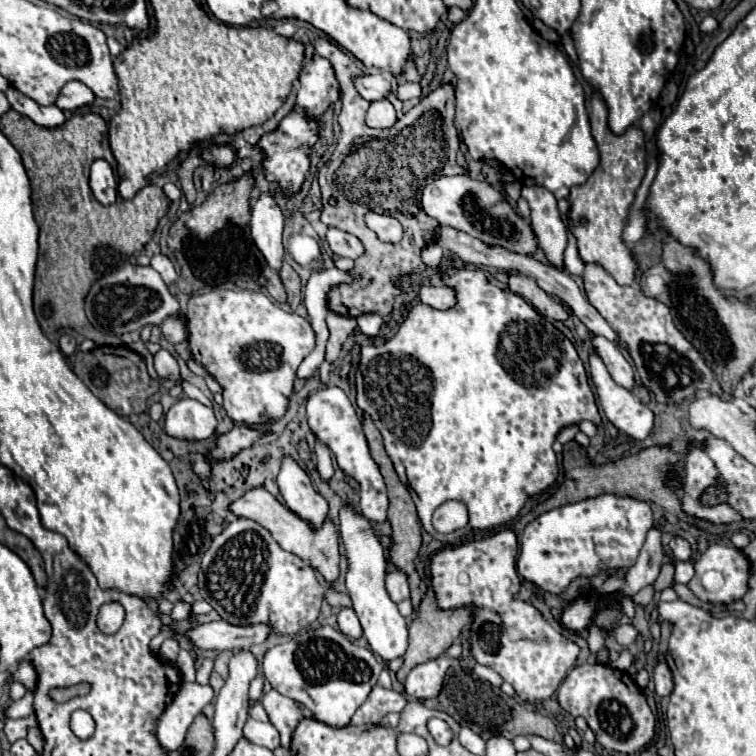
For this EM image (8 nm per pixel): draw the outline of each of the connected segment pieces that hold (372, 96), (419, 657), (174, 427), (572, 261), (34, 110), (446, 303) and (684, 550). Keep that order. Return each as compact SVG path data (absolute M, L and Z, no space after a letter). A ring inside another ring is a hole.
M375 73L355 77L355 87L361 93L361 97L367 101L381 101L381 99L389 97L389 93L393 93L391 83L387 79L383 79L381 75L375 75Z
M429 589L425 593L423 601L421 601L417 617L409 625L409 649L405 653L405 665L397 671L399 681L405 681L407 673L413 667L417 667L417 665L421 665L425 661L441 657L451 647L451 643L461 635L463 627L471 623L471 615L473 615L473 605L467 605L467 607L461 607L461 609L439 609L435 593Z
M189 397L179 399L165 415L163 431L175 439L205 441L217 429L217 417L213 409L193 401Z
M571 232L568 233L568 243L567 249L565 249L565 255L563 255L563 263L565 263L567 273L581 277L581 271L583 271L585 263L583 263L583 261L581 261L581 257L579 257L577 241L575 241L575 237L573 237Z
M9 87L7 89L7 101L9 105L19 111L21 115L29 117L33 123L41 125L41 127L59 127L65 123L65 115L63 111L57 107L57 105L49 105L49 107L43 107L39 103L35 103L33 99L29 99L27 95L21 95L17 89Z
M421 287L419 289L419 297L425 305L433 307L433 309L451 309L457 303L455 291L451 287Z
M673 536L669 541L669 549L673 551L673 555L680 561L688 561L692 557L691 545L680 536Z

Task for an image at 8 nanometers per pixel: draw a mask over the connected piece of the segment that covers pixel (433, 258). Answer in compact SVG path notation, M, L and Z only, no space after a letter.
M431 243L429 247L425 247L425 251L421 253L423 257L423 263L427 267L433 267L433 269L439 269L441 267L441 257L443 257L443 249L437 245L437 243Z

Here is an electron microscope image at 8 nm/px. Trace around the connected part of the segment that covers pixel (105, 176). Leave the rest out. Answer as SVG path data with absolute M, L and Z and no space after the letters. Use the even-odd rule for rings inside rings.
M97 159L91 165L91 175L89 175L89 185L95 195L95 199L101 205L111 205L115 203L117 197L117 181L113 175L111 165L105 159Z

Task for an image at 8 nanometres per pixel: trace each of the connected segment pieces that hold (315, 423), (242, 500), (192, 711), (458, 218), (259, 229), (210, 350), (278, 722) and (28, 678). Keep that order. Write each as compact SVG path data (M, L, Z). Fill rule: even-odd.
M321 387L317 393L309 395L309 399L307 399L307 421L309 421L313 435L321 443L325 443L329 447L329 451L335 455L337 465L341 465L341 469L361 485L361 491L363 491L363 511L361 513L367 519L377 521L377 523L387 521L385 483L383 483L383 477L379 473L377 463L369 455L367 439L363 435L363 425L359 421L355 407L351 405L349 397L339 387Z
M261 487L249 489L245 495L235 499L229 505L229 511L237 517L245 517L245 519L251 519L251 521L257 521L259 525L263 525L267 531L271 531L275 541L285 551L295 553L297 557L309 561L311 567L315 567L325 577L325 581L333 583L339 577L339 541L337 541L339 535L337 535L335 525L329 519L325 519L321 529L311 529L309 523L305 523L303 519L293 515L283 503L279 503L269 491L265 491Z
M183 685L175 695L173 703L165 709L165 713L157 721L157 741L163 751L171 753L185 741L185 731L195 715L211 701L209 685Z
M443 175L435 179L431 185L425 187L421 205L425 213L437 219L441 225L465 231L475 239L481 239L485 245L491 247L501 245L507 251L521 255L531 255L539 247L531 225L505 201L503 193L485 181L471 179L469 175L453 175L453 177Z
M261 193L259 199L253 203L253 217L251 217L251 237L265 257L265 263L273 269L279 271L283 265L283 243L281 243L281 233L285 225L285 217L281 209L275 205L275 201L267 195Z
M235 283L214 285L203 295L193 295L187 305L187 327L189 327L189 347L195 361L199 361L223 387L223 407L229 417L237 423L263 425L265 421L277 421L285 415L287 401L293 393L295 371L299 363L315 347L315 331L311 323L297 315L279 309L267 295L240 289Z
M271 689L263 693L261 703L269 715L269 721L275 725L275 729L281 735L281 745L289 749L291 745L291 735L297 727L297 723L303 719L301 711L295 707L295 701L289 697L283 697L279 691Z
M27 659L21 661L11 675L13 675L15 681L21 681L25 687L35 687L35 683L37 683L37 673L35 673L33 665Z

